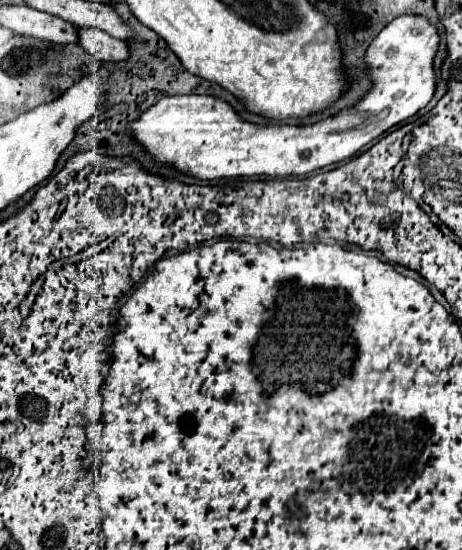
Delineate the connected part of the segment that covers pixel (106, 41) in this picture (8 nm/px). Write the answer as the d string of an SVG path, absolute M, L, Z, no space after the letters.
M81 28L79 44L101 62L125 62L125 58L129 58L129 48L125 42L95 28Z

